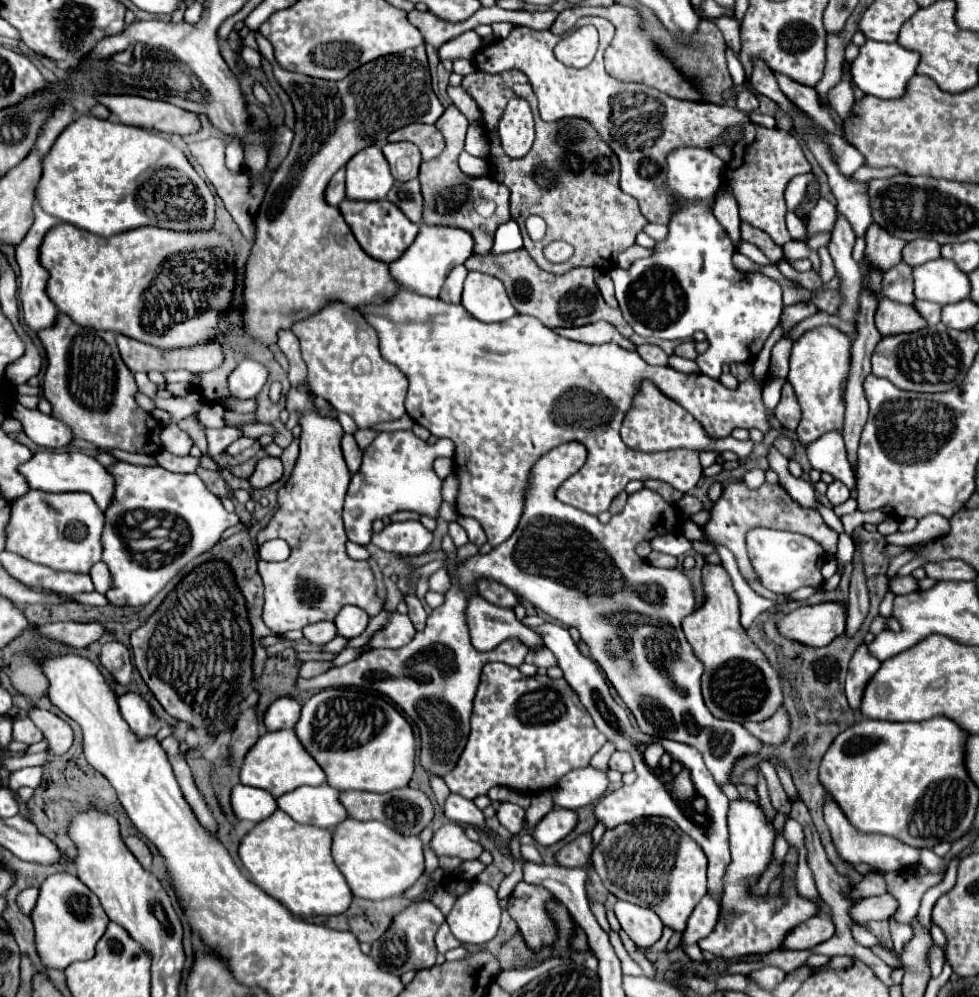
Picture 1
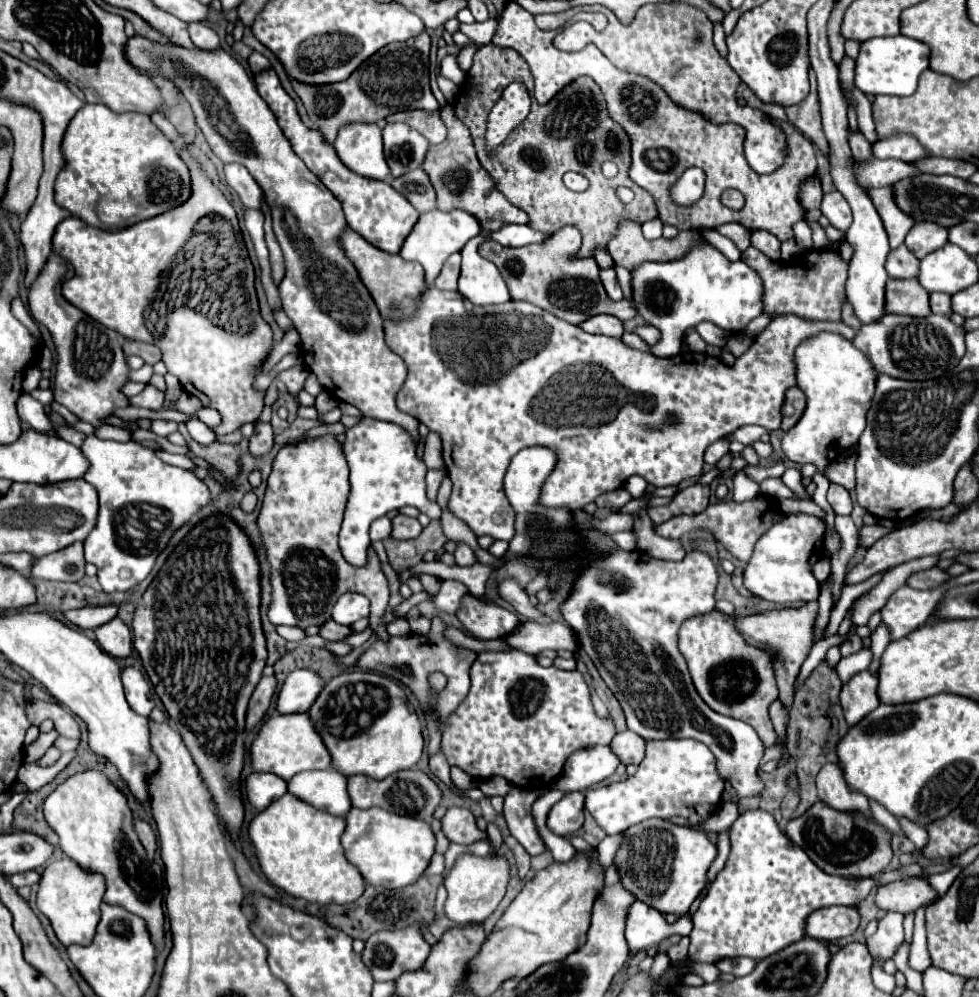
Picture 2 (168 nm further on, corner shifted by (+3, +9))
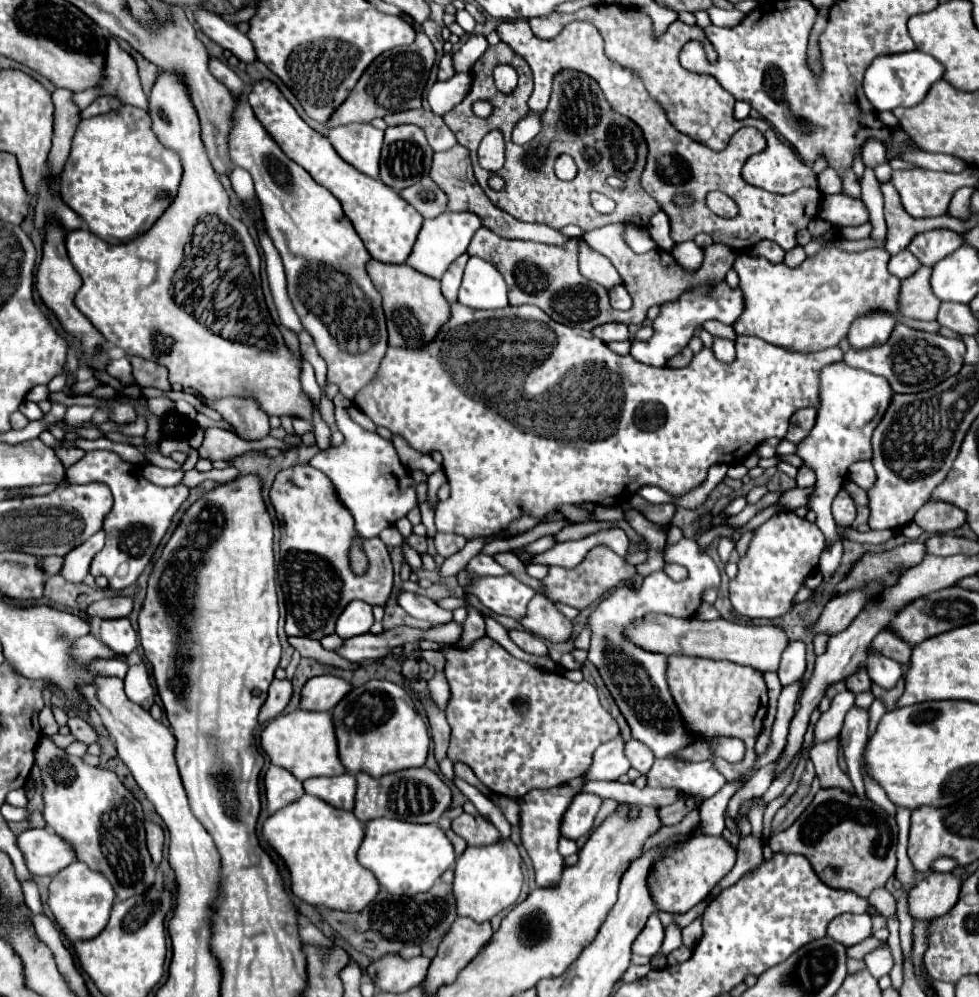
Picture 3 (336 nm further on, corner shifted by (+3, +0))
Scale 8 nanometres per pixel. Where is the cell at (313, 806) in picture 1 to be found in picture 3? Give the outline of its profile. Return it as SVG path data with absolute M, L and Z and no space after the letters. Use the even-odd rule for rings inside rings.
M343 773L337 777L311 777L303 781L305 793L315 795L333 807L353 811L355 805L355 777L351 773Z

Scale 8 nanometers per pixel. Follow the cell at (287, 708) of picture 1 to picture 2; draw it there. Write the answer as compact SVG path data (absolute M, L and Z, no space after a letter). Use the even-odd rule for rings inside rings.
M295 670L287 676L277 696L277 712L293 714L307 712L317 694L323 688L323 680L311 670Z

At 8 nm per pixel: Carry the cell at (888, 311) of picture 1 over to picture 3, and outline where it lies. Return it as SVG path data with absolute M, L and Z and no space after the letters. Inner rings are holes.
M919 267L915 275L901 281L899 293L899 313L905 317L921 319L921 321L935 321L941 299L937 299L929 287L931 267Z

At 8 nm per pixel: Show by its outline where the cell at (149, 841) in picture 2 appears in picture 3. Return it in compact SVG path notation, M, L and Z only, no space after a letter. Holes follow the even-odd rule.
M145 823L145 831L147 831L147 849L153 857L153 863L159 865L163 859L163 845L165 845L163 829L157 823Z

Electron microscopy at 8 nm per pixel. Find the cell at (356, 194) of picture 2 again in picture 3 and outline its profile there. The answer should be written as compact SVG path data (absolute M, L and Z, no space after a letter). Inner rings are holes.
M257 81L253 85L253 91L249 93L249 105L253 107L255 117L271 135L271 139L283 149L283 153L299 163L319 185L329 189L341 201L345 215L355 225L373 259L383 263L405 263L423 223L423 217L417 213L417 209L405 203L405 199L401 199L391 187L387 187L379 179L367 177L365 173L349 167L349 163L345 163L337 155L329 139L311 129L297 115L293 105L281 95L275 83Z

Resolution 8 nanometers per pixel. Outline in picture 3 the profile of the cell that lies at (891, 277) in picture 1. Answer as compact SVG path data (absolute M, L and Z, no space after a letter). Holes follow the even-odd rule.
M905 249L899 255L893 255L889 261L889 271L893 275L897 275L899 279L907 279L909 275L913 275L913 271L917 271L921 267L921 263Z

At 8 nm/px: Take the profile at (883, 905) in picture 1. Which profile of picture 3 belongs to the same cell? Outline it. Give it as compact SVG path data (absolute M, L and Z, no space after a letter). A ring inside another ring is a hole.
M929 873L909 893L909 915L917 919L945 915L957 903L961 883L961 877L955 873Z

